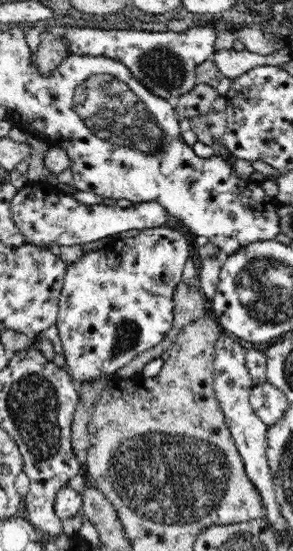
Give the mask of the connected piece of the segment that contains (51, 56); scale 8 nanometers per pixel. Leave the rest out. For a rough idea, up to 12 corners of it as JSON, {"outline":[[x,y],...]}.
{"outline":[[45,30],[35,57],[38,74],[50,76],[68,56],[63,40]]}

